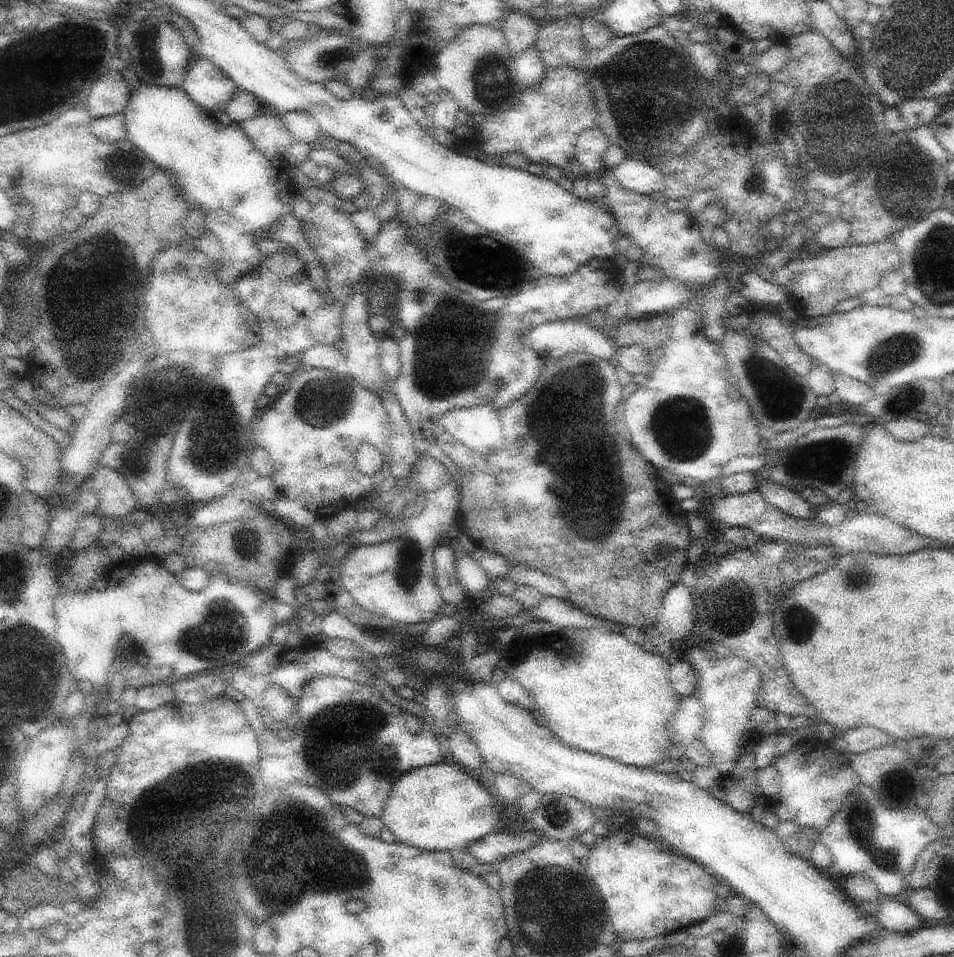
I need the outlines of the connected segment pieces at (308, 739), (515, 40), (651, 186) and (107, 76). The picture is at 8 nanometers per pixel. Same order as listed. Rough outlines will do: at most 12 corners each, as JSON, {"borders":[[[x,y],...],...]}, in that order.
{"borders":[[[311,680],[285,740],[249,698],[265,784],[379,818],[433,730],[371,684]],[[509,10],[503,34],[517,58],[537,42],[543,22]],[[635,158],[613,168],[619,186],[633,194],[665,192],[661,170]],[[109,68],[85,106],[93,120],[125,112],[129,84]]]}

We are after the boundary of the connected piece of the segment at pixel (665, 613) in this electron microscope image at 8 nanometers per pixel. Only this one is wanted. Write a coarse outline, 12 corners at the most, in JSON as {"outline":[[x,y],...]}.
{"outline":[[679,582],[653,626],[663,642],[683,640],[699,618],[697,594]]}

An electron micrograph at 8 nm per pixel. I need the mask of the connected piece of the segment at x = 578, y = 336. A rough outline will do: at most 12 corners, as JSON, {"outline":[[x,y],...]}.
{"outline":[[545,320],[527,332],[545,358],[573,352],[615,360],[609,330],[587,320]]}

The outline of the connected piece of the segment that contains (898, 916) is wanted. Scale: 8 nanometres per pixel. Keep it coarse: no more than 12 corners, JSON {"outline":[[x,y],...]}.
{"outline":[[879,896],[875,918],[883,930],[905,936],[923,920],[905,900]]}

